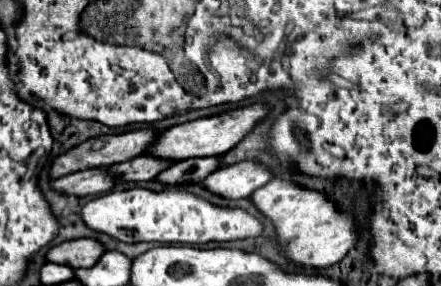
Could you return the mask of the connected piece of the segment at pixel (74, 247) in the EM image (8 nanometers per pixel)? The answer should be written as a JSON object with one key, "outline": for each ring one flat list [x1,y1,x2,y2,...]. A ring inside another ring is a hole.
{"outline":[[79,238,63,242,47,252,47,260,55,264,67,264,71,268,93,268,99,256,105,254,105,246,95,238]]}

